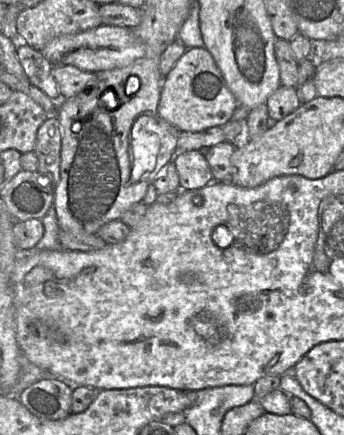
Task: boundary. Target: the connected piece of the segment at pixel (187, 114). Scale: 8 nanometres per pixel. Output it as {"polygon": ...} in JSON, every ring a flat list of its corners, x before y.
{"polygon":[[204,47,187,48,173,68,163,78,157,116,174,126,178,132,198,132,227,123,237,106,234,95,227,87,213,57]]}

